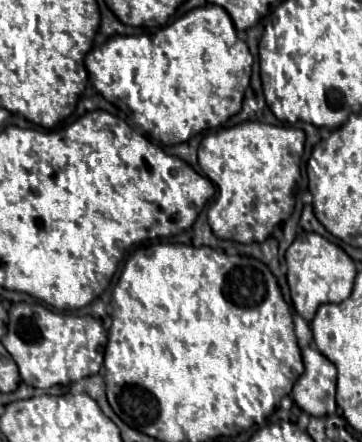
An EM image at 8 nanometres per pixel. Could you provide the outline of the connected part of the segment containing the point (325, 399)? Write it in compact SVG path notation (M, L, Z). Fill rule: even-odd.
M308 345L302 349L302 359L304 359L304 375L294 383L294 391L292 391L292 399L294 403L306 411L308 415L314 417L324 417L326 415L335 413L336 411L336 367L316 347Z

